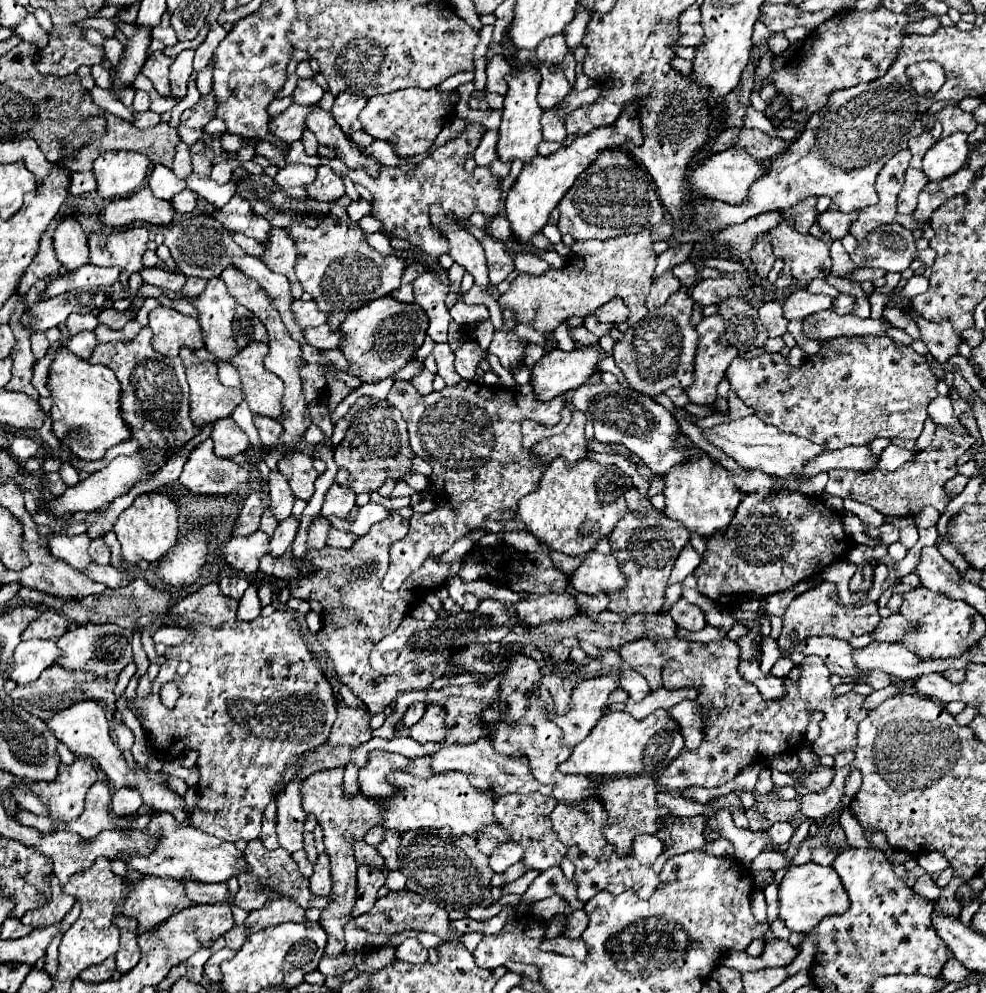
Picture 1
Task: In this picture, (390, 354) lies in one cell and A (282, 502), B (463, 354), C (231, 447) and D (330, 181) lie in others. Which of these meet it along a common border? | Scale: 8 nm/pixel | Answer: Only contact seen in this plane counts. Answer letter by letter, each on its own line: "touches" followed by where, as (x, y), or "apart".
A: apart
B: apart
C: apart
D: apart

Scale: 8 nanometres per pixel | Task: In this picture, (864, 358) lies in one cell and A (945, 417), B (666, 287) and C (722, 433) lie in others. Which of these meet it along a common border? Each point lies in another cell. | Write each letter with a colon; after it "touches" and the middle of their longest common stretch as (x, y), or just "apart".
A: touches (928, 405)
B: apart
C: touches (789, 432)

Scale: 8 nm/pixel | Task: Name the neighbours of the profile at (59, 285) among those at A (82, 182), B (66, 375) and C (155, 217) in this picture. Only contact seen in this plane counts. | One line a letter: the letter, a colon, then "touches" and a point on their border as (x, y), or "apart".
A: apart
B: apart
C: apart

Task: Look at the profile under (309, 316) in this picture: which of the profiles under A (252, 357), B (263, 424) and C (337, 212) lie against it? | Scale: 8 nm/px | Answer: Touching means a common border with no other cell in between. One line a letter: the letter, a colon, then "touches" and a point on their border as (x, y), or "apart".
A: apart
B: apart
C: touches (321, 310)

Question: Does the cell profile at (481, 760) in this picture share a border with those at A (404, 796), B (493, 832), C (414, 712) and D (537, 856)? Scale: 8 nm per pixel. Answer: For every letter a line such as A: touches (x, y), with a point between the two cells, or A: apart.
A: touches (469, 780)
B: apart
C: apart
D: touches (524, 793)

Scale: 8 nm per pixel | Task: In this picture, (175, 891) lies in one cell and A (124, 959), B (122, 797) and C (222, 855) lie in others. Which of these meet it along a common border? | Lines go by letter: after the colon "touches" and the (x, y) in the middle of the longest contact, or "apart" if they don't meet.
A: touches (130, 917)
B: apart
C: touches (163, 876)

